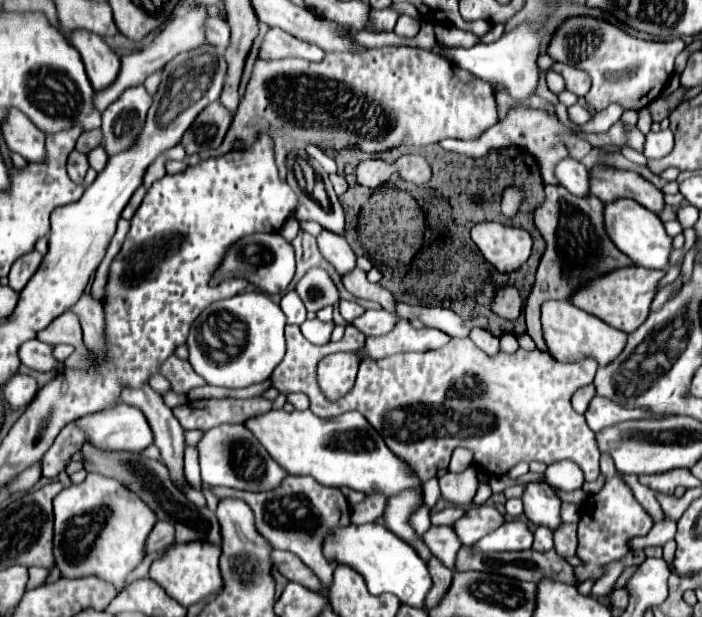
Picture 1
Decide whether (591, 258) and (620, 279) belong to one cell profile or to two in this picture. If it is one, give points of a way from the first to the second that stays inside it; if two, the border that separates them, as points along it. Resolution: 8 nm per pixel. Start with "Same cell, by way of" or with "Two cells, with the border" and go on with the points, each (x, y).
Two cells, with the border (568, 301), (586, 281), (602, 277), (602, 275), (610, 273), (611, 270), (622, 269), (622, 267), (632, 265)

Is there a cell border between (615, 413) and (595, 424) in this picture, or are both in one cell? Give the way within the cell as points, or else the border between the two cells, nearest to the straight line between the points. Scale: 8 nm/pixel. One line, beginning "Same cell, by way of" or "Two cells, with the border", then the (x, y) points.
Same cell, by way of (605, 415)

